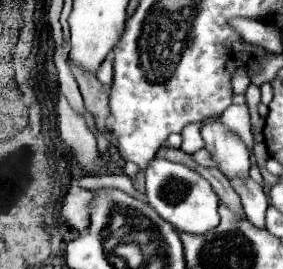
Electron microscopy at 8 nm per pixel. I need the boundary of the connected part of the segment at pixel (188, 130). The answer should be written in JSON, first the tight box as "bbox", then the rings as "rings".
{"bbox":[182,122,204,154],"rings":[[[202,122],[198,124],[188,124],[184,130],[182,130],[182,150],[188,152],[188,154],[194,154],[196,150],[204,148],[204,140],[202,140],[202,134],[200,134],[200,126]]]}

